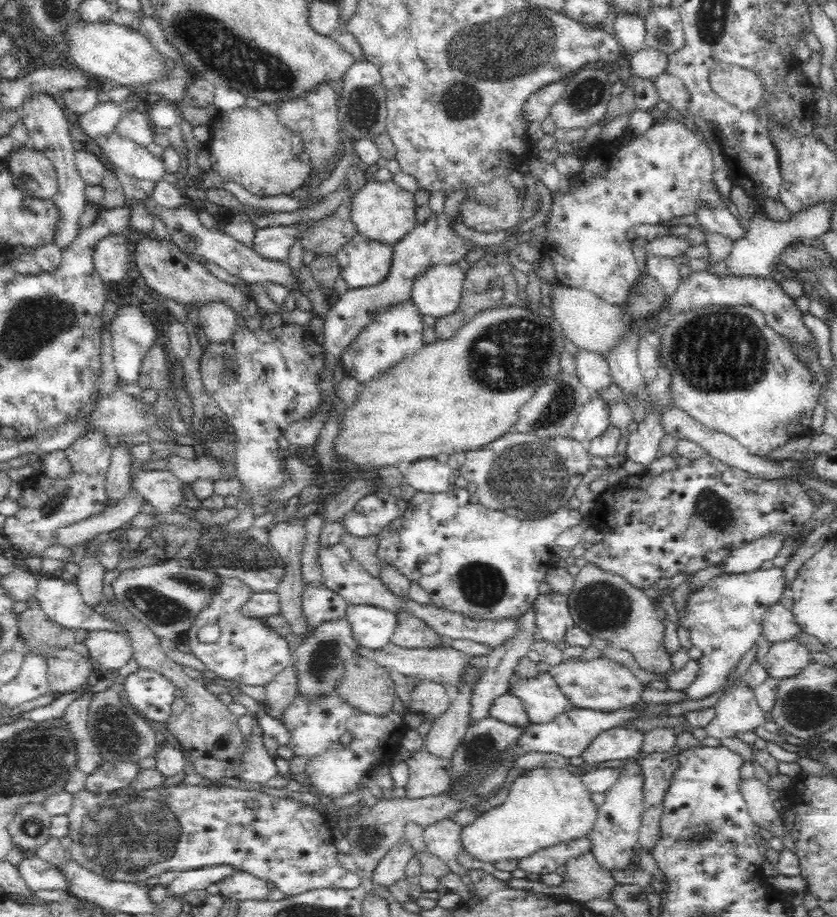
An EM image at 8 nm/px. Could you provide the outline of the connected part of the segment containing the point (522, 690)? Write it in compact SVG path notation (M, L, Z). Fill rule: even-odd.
M538 671L529 677L514 676L507 692L521 700L533 723L548 722L560 712L572 708L550 671Z

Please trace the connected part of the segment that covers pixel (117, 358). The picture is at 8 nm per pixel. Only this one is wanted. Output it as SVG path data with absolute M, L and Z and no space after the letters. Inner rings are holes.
M126 304L118 308L110 333L113 364L120 381L136 384L144 354L157 344L156 326L140 308Z

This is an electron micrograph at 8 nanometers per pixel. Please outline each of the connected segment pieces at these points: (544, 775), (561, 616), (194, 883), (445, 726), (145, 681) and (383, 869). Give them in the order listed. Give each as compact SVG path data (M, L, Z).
M537 767L524 770L510 784L508 794L506 794L506 799L502 804L492 807L476 818L472 824L468 824L460 830L462 853L468 852L476 860L494 865L495 862L510 860L510 858L520 860L520 858L530 856L540 848L548 848L548 846L590 834L594 821L596 821L597 811L590 794L591 792L583 785L581 777L578 774L572 774L567 767Z
M560 593L539 595L535 601L538 637L553 643L564 639L564 634L574 626L567 602Z
M222 865L178 873L176 878L165 886L166 895L170 899L185 899L188 892L207 889L209 885L218 883L222 878L236 873L231 867Z
M468 663L462 669L457 699L451 700L449 707L433 721L425 738L426 750L434 755L451 758L453 748L464 738L470 724L474 686L482 673L476 663Z
M138 668L123 683L129 703L140 715L160 723L172 718L170 705L176 698L176 688L164 676Z
M401 839L395 846L392 846L388 853L380 860L375 874L370 876L375 884L382 884L389 887L398 882L405 881L406 874L404 868L410 860L413 860L414 850L412 844L408 844L405 839Z

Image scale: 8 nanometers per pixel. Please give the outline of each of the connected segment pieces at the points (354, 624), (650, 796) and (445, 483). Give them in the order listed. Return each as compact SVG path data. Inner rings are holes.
M349 604L343 617L357 644L370 649L388 644L397 624L395 614L373 604Z
M649 752L644 755L641 765L644 769L644 802L648 807L661 805L670 777L679 767L677 757L669 752Z
M424 458L411 463L404 476L404 484L410 485L416 492L444 493L453 487L454 470L448 463L442 463L435 458Z

